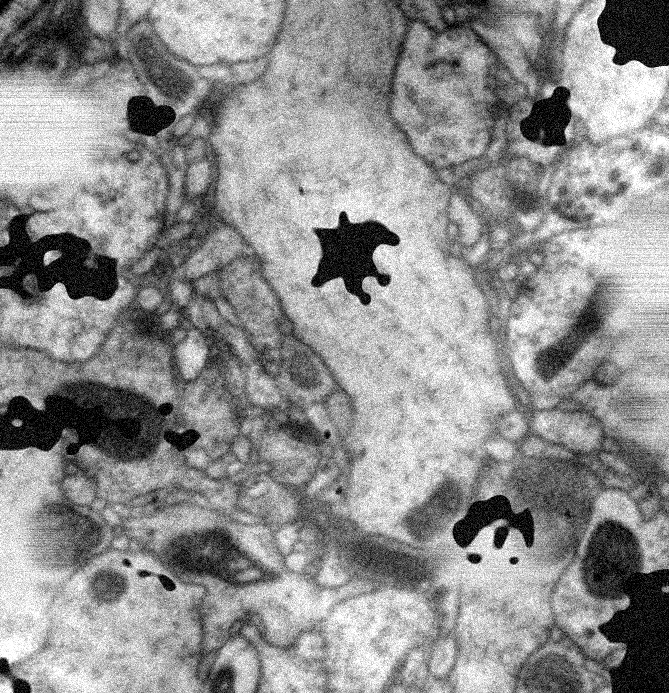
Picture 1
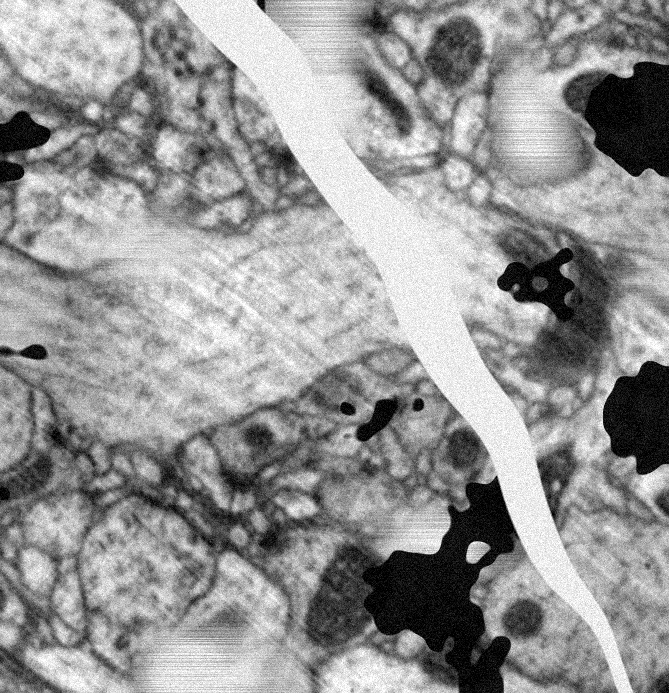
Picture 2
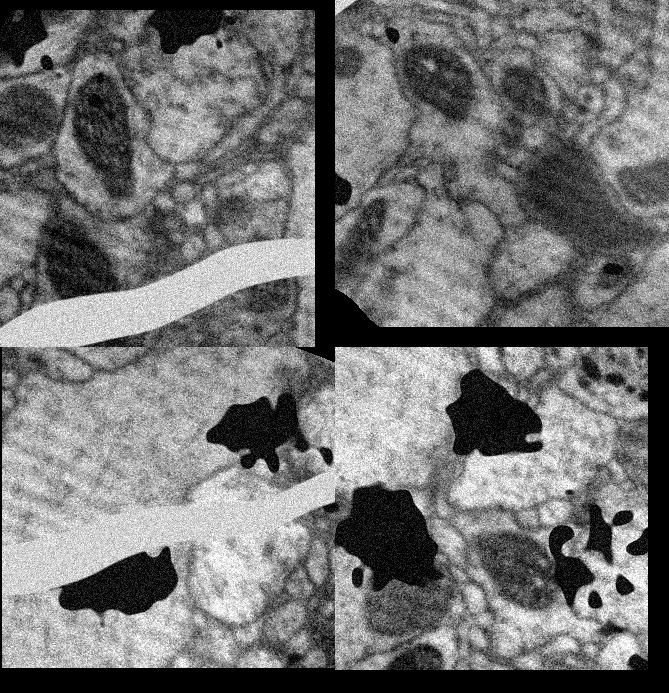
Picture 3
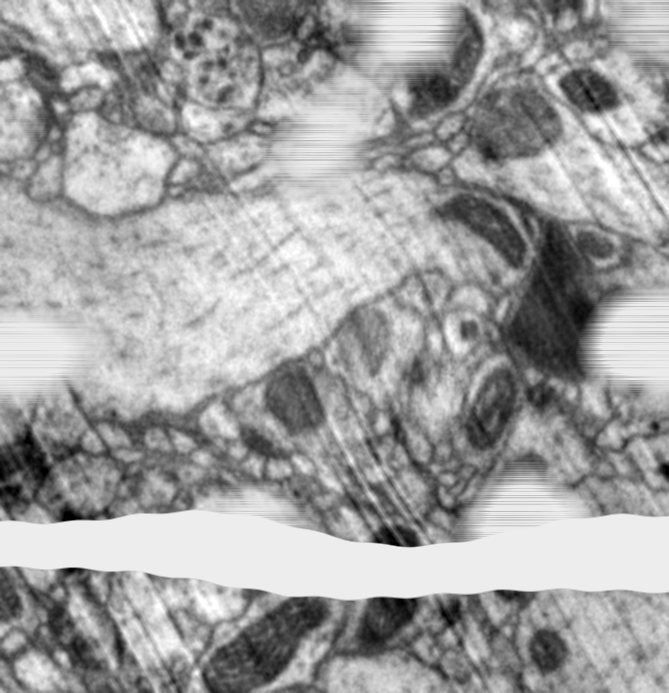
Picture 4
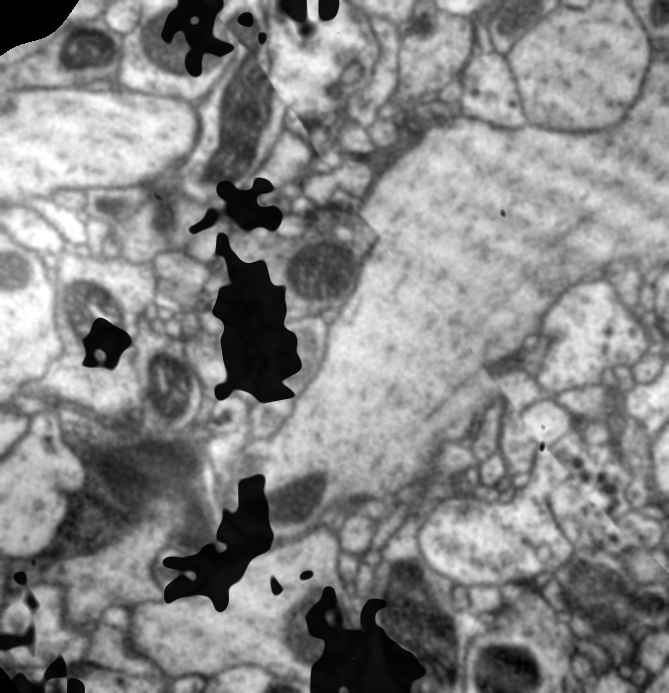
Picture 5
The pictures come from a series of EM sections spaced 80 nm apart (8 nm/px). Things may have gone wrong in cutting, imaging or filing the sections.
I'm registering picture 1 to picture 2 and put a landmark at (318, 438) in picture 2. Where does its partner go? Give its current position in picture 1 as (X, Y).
(258, 364)

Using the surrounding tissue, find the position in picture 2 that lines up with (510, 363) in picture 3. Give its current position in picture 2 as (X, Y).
(240, 185)

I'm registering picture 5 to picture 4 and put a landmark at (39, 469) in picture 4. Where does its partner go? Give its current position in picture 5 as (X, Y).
(476, 42)

